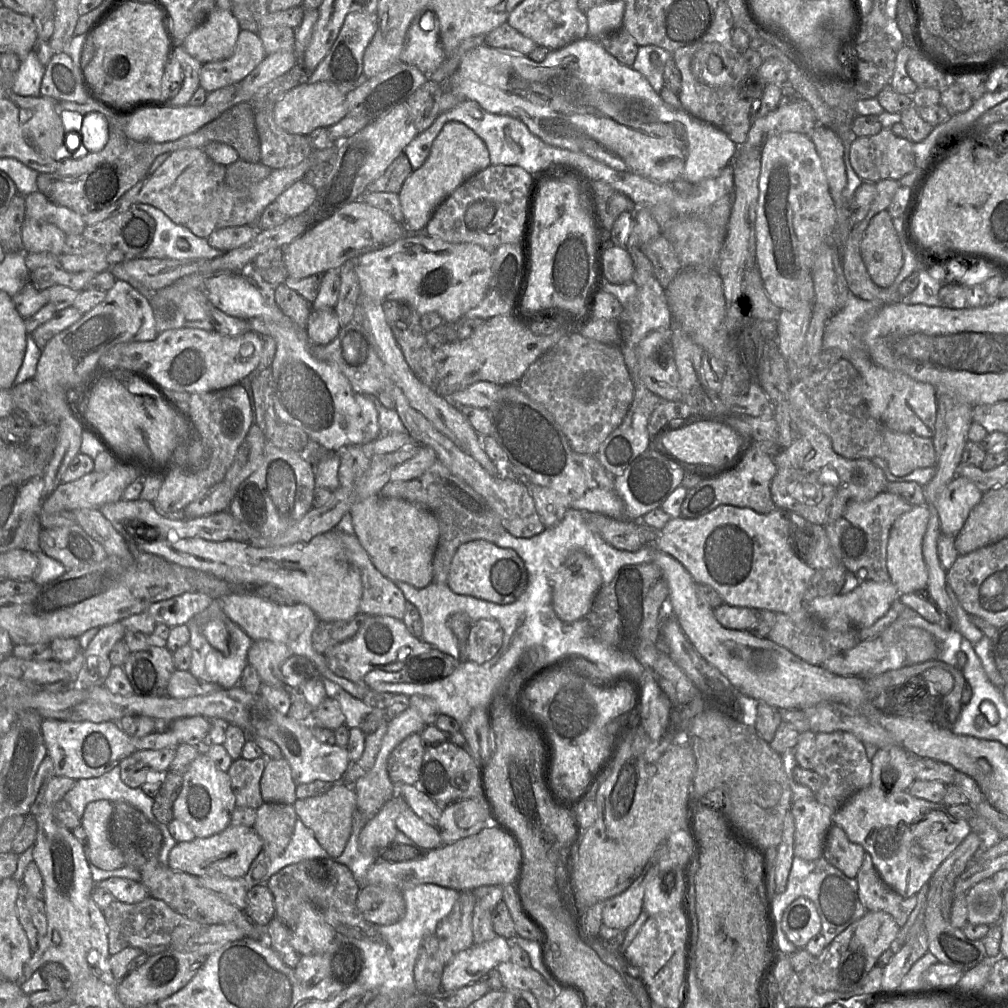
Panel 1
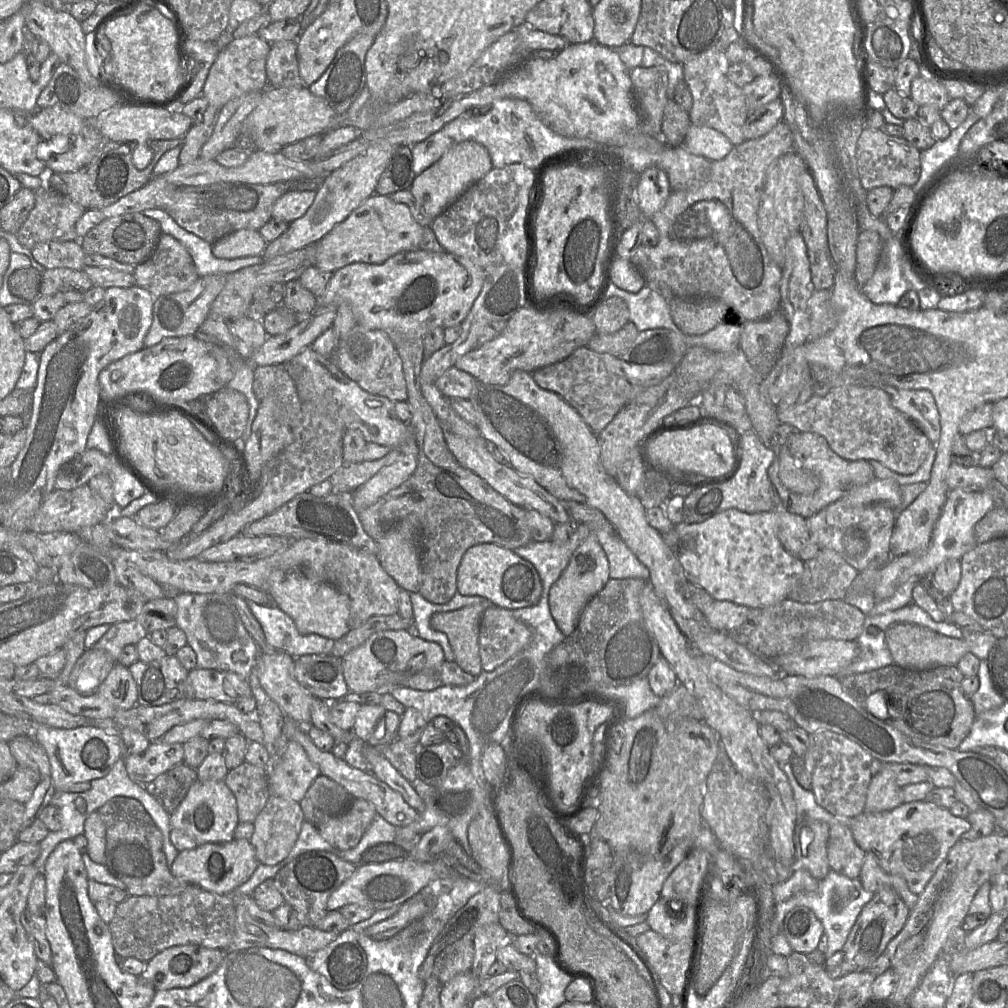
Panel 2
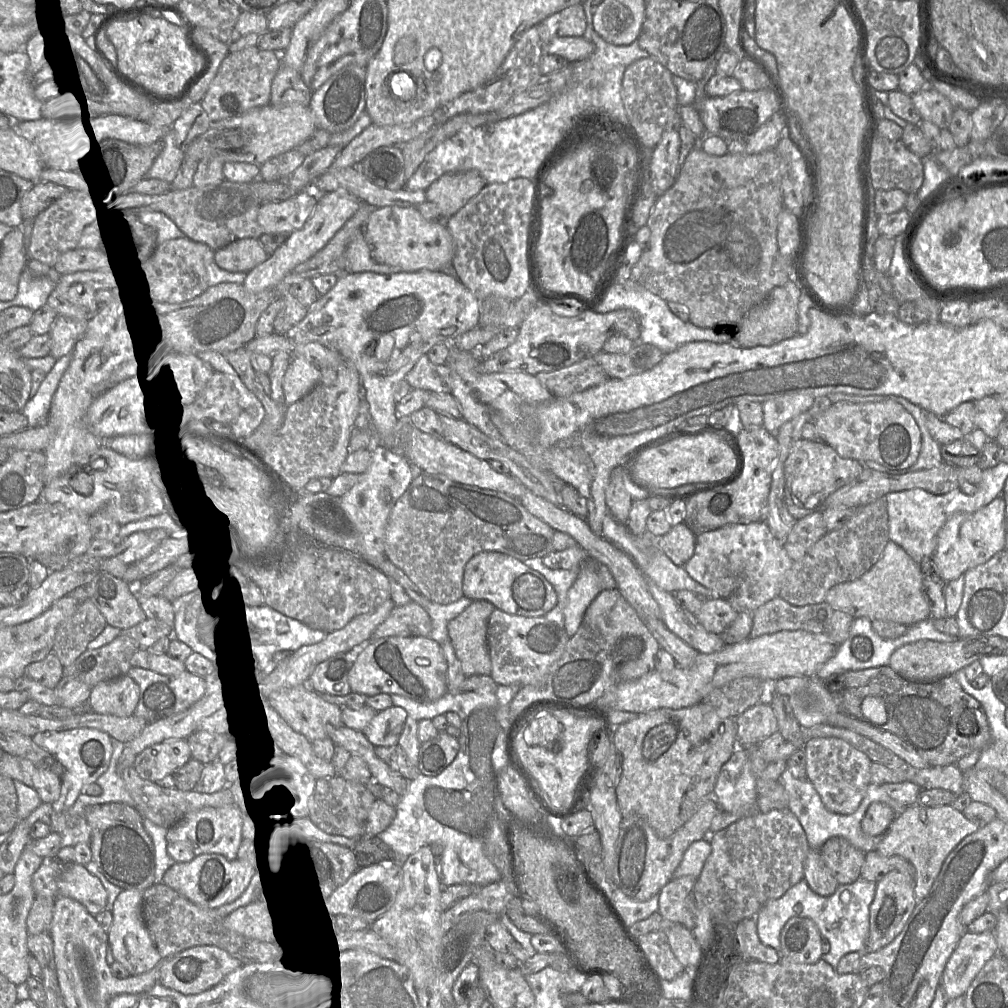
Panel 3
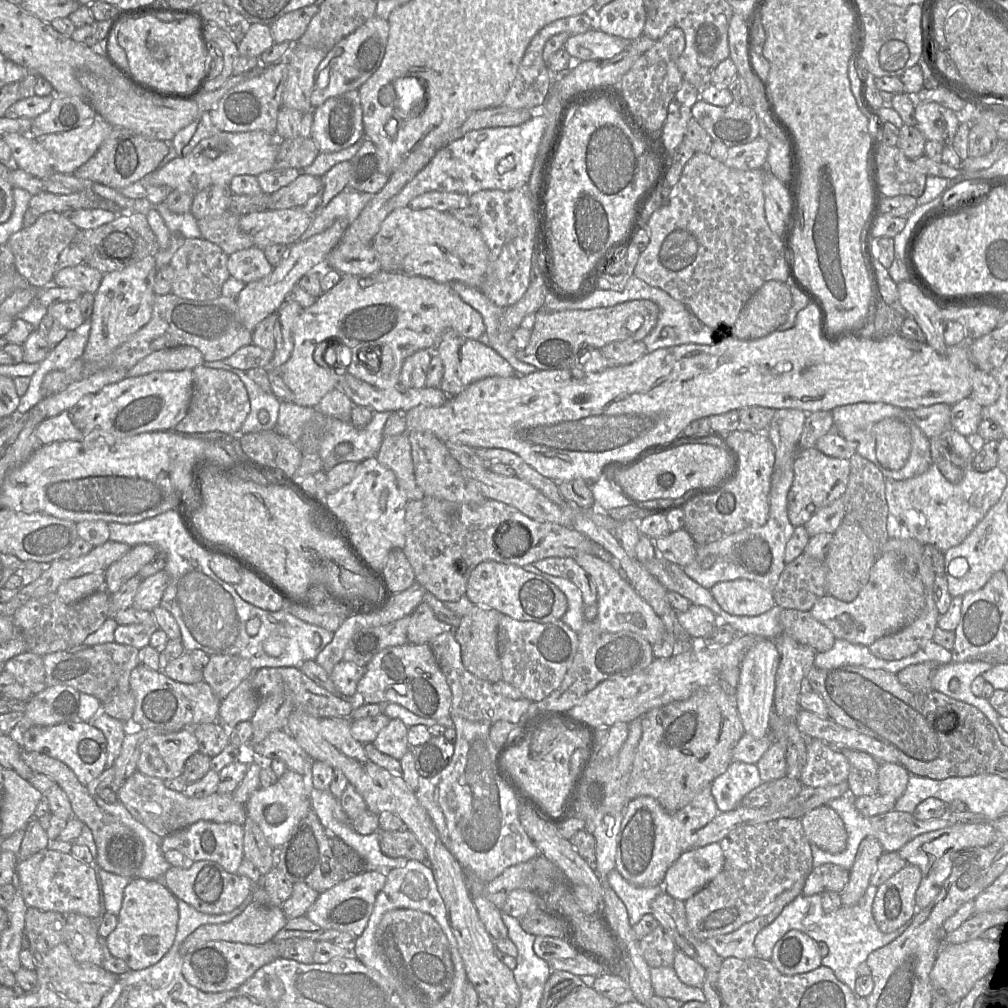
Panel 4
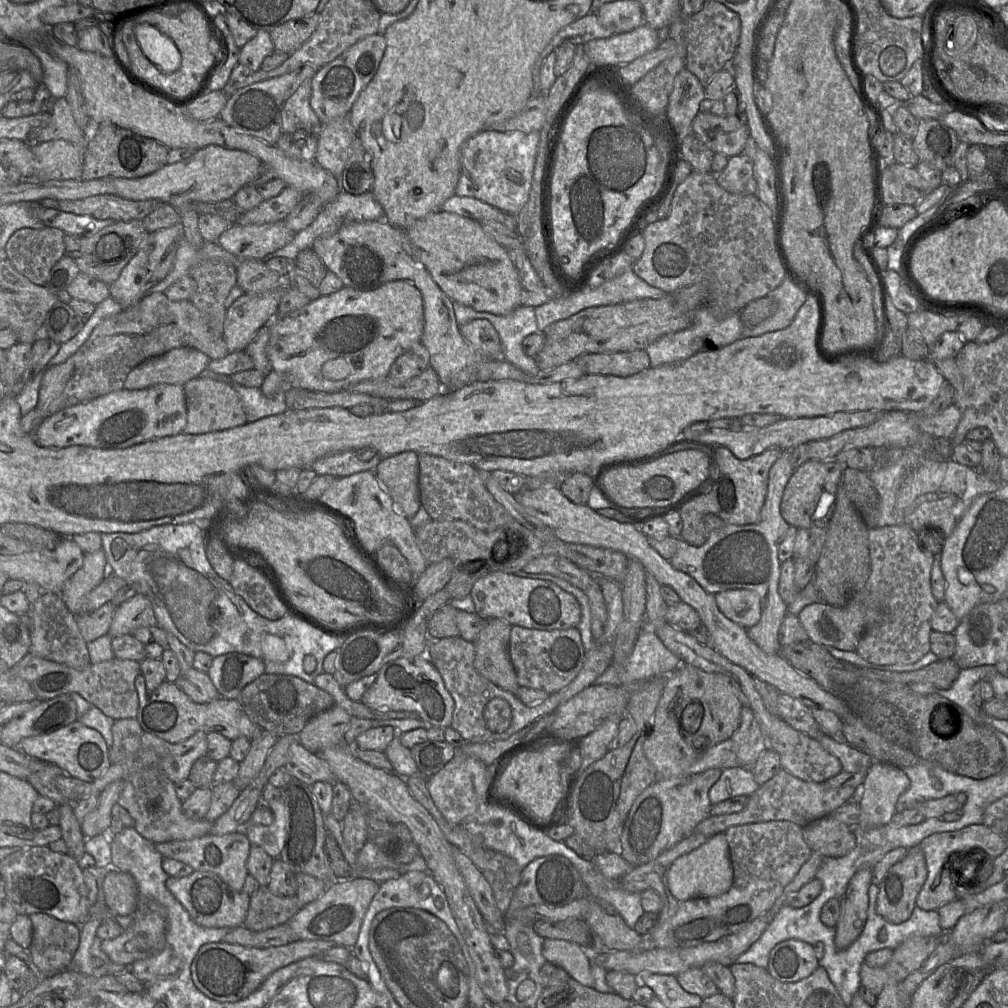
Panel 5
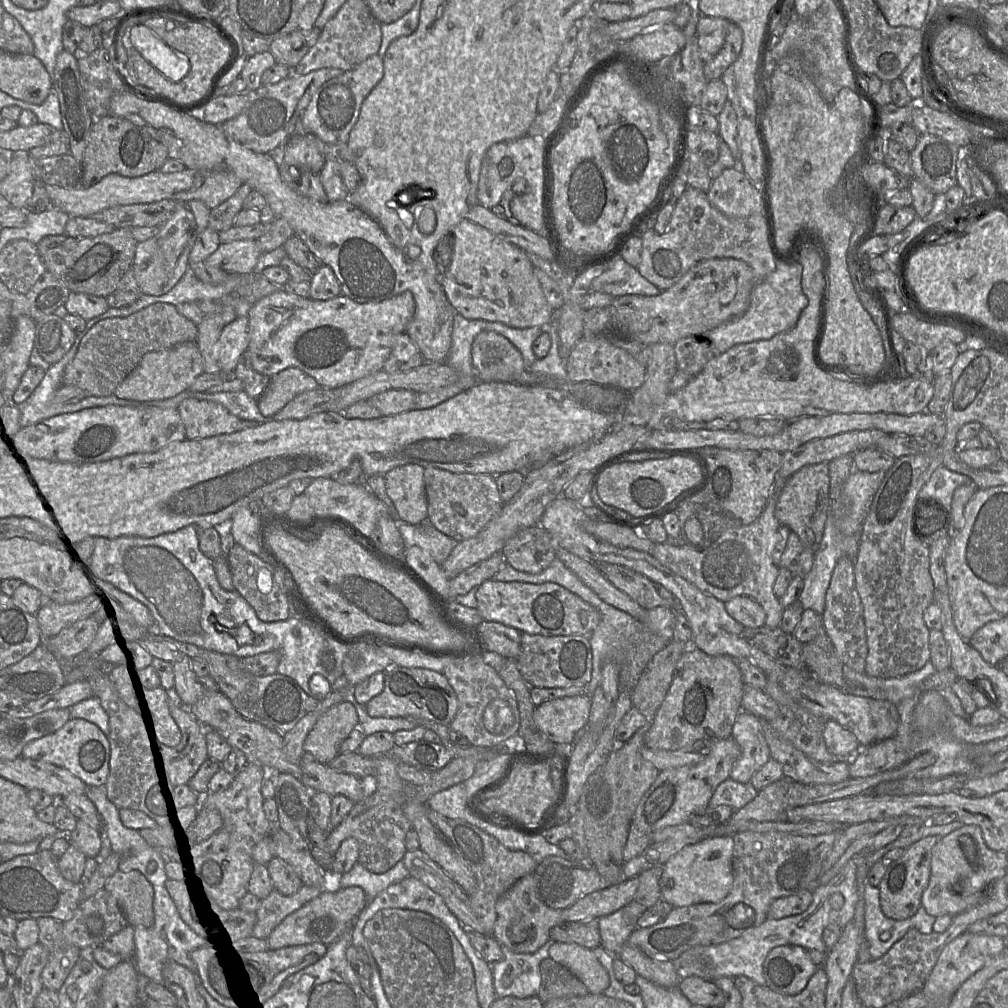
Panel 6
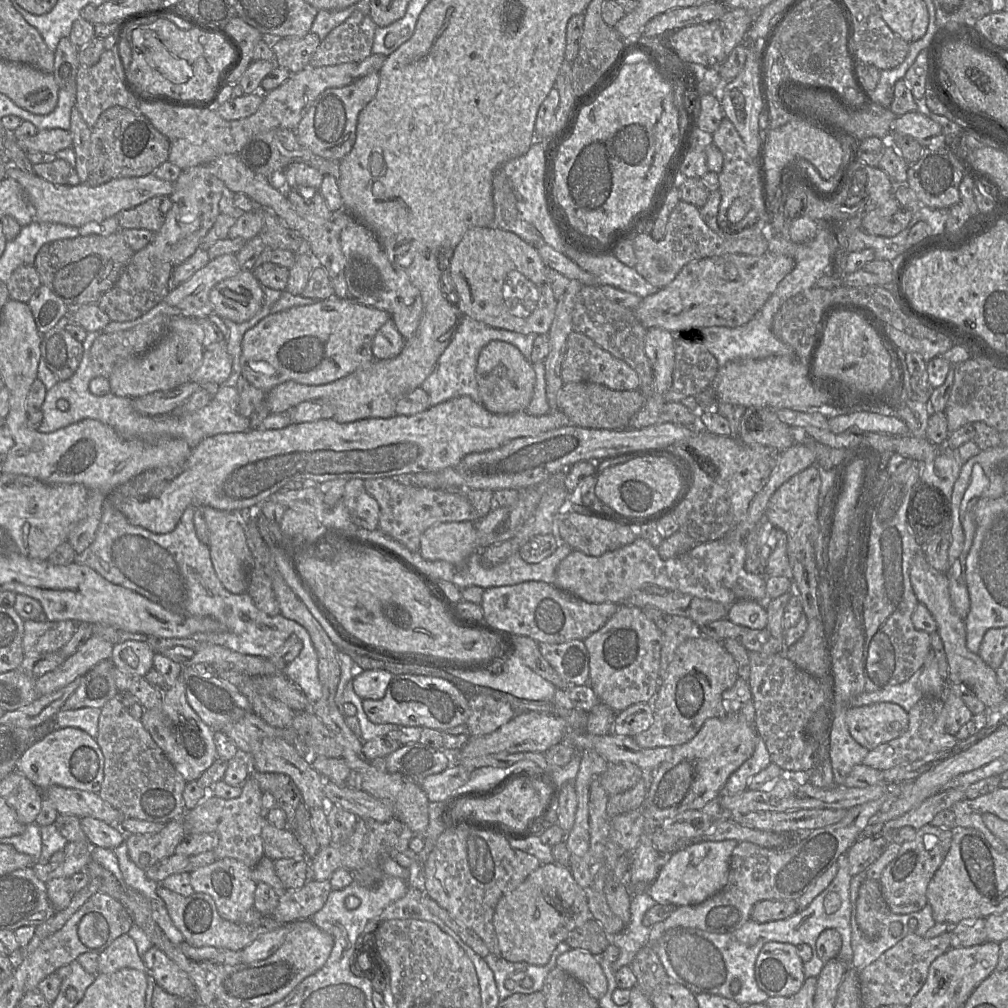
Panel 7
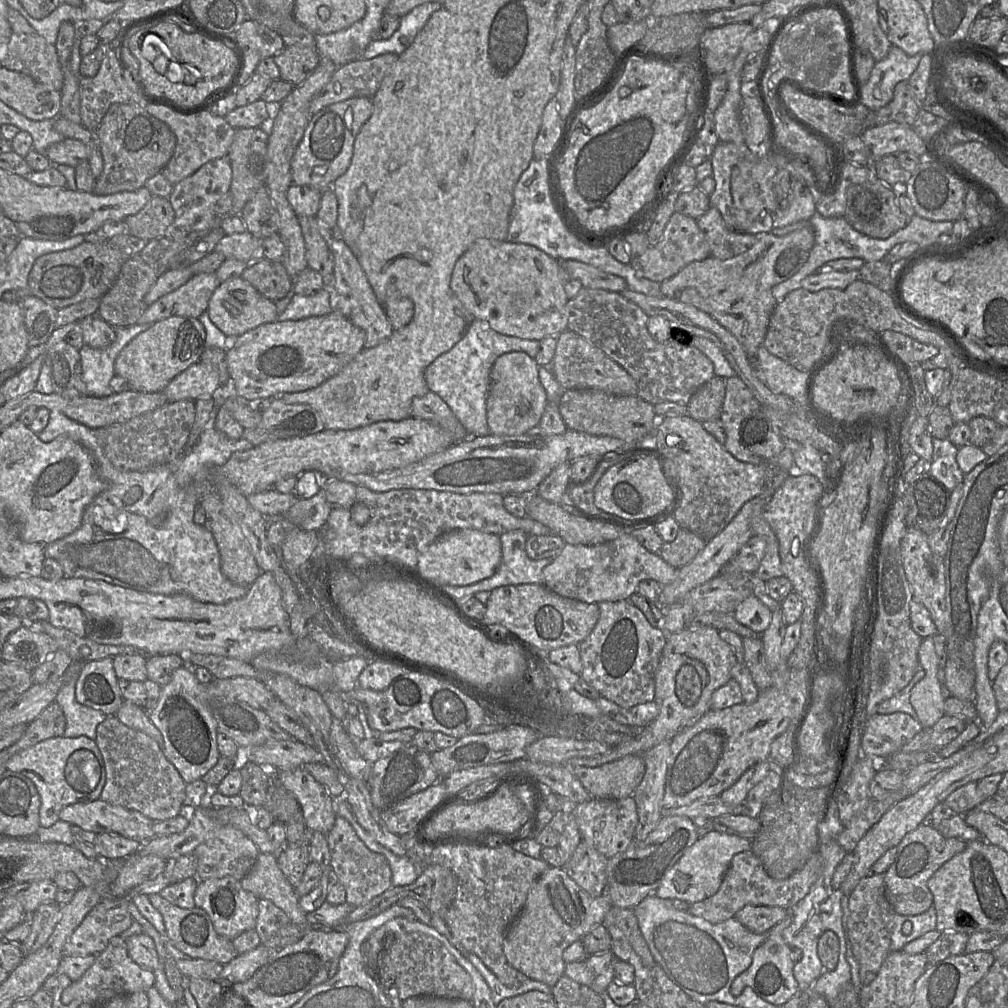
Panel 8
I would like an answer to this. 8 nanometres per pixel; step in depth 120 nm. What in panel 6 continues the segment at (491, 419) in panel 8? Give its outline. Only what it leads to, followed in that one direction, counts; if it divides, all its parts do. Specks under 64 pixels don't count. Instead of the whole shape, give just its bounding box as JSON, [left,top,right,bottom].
[472,330,526,383]

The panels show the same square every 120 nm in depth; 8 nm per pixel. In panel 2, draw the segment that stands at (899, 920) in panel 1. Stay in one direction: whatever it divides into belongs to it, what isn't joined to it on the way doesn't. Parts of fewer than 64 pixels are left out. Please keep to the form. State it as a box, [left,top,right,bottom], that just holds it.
[859,852,919,910]

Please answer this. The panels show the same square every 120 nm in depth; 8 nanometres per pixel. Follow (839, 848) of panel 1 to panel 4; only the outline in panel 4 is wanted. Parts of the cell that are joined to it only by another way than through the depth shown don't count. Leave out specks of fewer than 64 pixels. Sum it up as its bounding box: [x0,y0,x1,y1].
[802,864,850,896]

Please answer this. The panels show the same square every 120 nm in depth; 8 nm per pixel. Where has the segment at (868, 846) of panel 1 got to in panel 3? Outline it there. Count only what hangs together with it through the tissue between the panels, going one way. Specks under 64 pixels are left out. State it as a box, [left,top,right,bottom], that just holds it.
[875,804,979,903]

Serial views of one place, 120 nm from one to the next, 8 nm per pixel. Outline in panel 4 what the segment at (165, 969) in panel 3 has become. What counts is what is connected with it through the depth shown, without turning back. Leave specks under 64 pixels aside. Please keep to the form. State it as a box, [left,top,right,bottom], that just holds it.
[182,941,279,992]

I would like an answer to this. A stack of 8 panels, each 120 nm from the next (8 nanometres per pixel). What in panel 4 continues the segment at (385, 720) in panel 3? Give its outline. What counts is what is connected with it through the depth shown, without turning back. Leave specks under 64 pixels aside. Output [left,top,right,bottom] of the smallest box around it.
[372,719,411,761]

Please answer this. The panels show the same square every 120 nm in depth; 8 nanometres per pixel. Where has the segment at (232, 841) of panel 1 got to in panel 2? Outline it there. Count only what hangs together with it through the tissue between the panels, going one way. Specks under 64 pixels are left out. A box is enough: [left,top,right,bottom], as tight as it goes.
[170,839,259,895]

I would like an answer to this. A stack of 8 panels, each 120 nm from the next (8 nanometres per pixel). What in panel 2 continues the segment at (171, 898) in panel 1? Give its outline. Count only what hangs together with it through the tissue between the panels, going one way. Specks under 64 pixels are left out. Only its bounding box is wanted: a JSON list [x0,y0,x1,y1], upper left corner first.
[99,796,189,896]

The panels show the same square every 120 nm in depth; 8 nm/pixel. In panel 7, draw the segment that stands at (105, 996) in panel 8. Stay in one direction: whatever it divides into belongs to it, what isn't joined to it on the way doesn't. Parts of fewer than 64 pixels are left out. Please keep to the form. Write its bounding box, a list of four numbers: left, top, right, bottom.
[98,933,147,974]

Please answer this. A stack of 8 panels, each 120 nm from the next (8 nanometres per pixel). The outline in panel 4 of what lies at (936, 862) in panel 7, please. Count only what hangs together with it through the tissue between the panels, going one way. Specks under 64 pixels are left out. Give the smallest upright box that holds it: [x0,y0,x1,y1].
[872,864,921,933]

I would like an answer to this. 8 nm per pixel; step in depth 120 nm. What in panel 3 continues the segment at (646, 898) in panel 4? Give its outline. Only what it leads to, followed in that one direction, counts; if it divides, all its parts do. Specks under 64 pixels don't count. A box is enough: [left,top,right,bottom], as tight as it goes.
[611,886,659,928]

